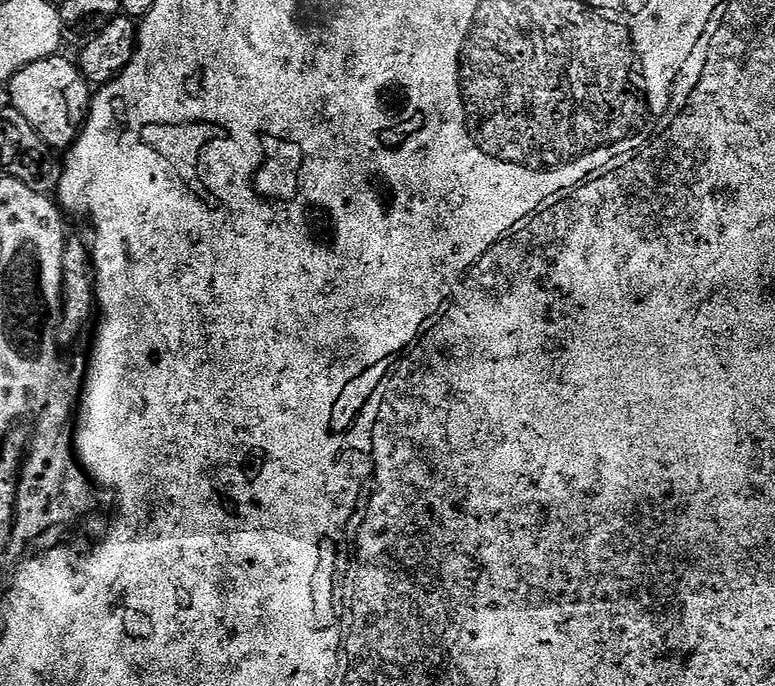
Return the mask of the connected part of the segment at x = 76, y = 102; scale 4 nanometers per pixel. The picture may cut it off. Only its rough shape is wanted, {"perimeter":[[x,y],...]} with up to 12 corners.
{"perimeter":[[46,56],[7,81],[52,150],[80,137],[94,95],[75,59]]}

